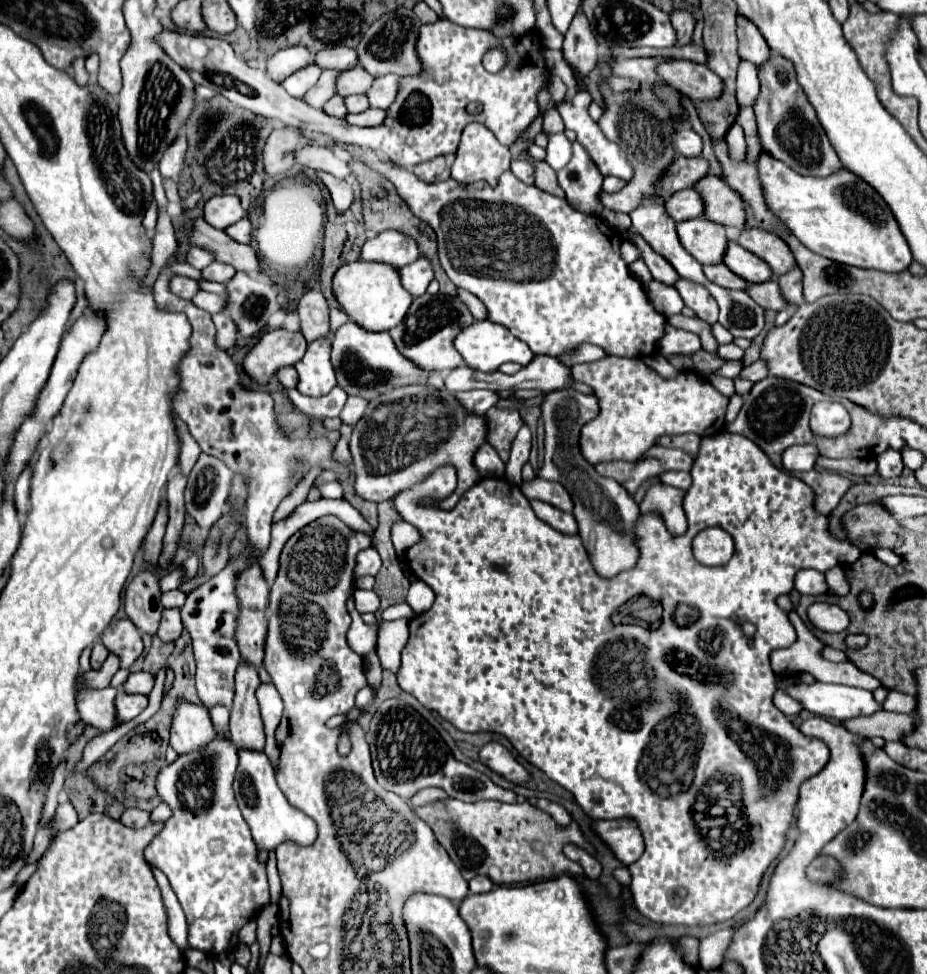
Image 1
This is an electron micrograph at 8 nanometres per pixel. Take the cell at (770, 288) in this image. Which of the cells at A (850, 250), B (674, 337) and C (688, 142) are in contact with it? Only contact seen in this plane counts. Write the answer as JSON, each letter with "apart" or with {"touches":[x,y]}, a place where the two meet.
{"A":"apart","B":"apart","C":"apart"}

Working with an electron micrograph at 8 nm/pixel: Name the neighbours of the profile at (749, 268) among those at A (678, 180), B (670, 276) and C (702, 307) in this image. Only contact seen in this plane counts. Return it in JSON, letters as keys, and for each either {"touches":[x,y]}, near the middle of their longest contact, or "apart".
{"A":"apart","B":"apart","C":"apart"}

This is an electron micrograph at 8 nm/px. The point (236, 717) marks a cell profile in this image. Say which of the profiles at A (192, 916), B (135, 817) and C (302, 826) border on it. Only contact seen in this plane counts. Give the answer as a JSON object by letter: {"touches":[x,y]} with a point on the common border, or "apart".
{"A":{"touches":[233,742]},"B":"apart","C":{"touches":[251,749]}}

